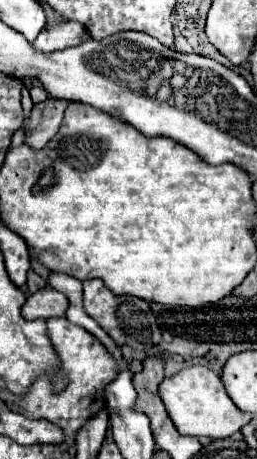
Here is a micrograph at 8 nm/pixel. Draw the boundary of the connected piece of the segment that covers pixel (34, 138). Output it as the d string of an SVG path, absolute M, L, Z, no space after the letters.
M48 97L42 103L36 103L30 113L30 121L26 125L26 129L28 129L26 143L34 149L42 149L58 133L62 115L68 105L70 105L70 101L54 99L54 97Z

